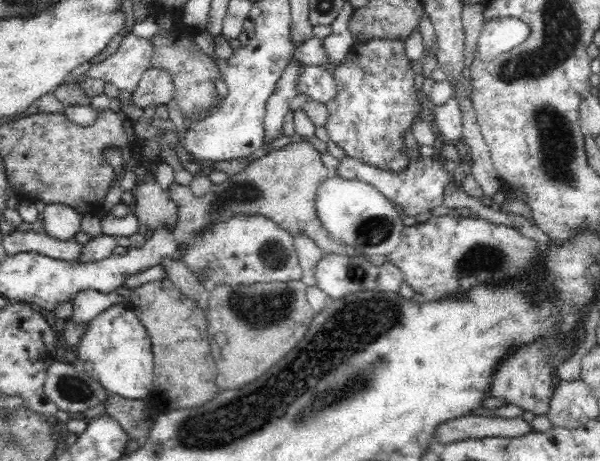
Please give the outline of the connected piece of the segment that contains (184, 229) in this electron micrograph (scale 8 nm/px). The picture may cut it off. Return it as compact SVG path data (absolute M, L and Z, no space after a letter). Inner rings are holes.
M303 137L303 141L289 143L279 151L271 151L269 155L253 161L245 171L231 175L229 181L221 185L211 185L211 191L197 199L185 185L171 183L169 197L175 201L179 211L179 225L173 231L177 247L183 249L191 243L193 235L201 229L209 229L213 223L229 221L233 215L263 215L271 217L279 227L287 229L291 235L301 233L315 241L315 245L323 253L331 255L349 255L349 249L341 249L343 241L327 233L323 229L319 215L317 215L317 191L329 179L329 171L323 163L323 155L315 149L313 143Z

